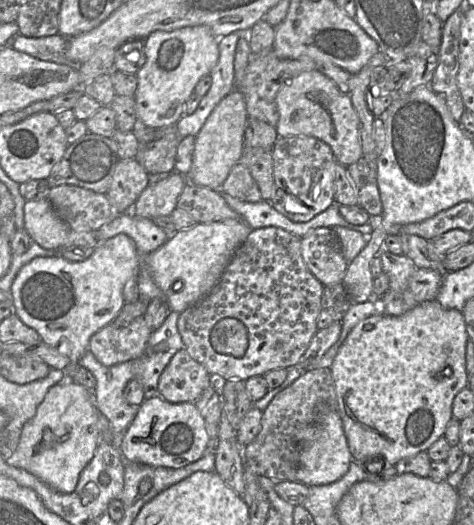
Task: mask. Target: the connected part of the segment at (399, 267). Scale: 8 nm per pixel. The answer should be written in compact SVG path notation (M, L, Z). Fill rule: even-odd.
M383 248L379 253L383 273L389 278L389 287L378 298L379 312L389 316L400 316L419 303L408 288L409 279L417 269L413 261L405 256L392 254Z

